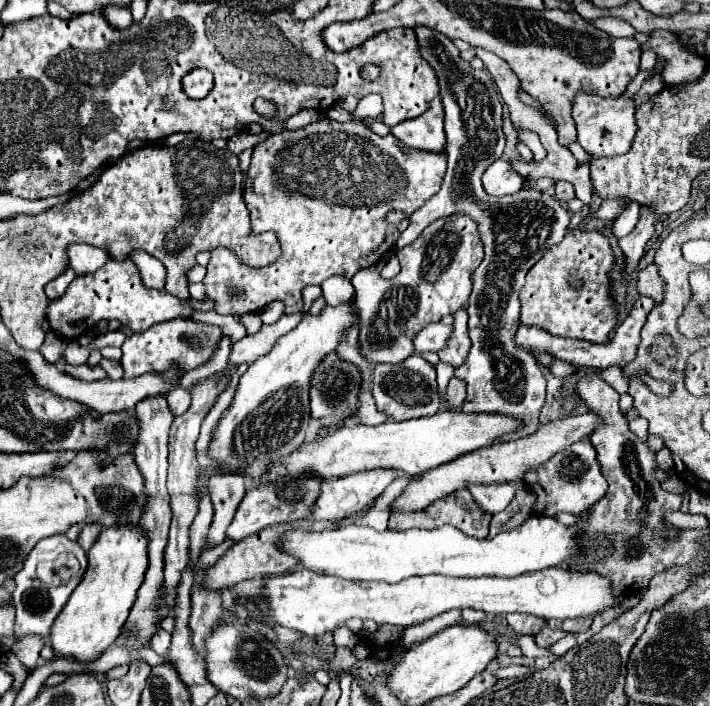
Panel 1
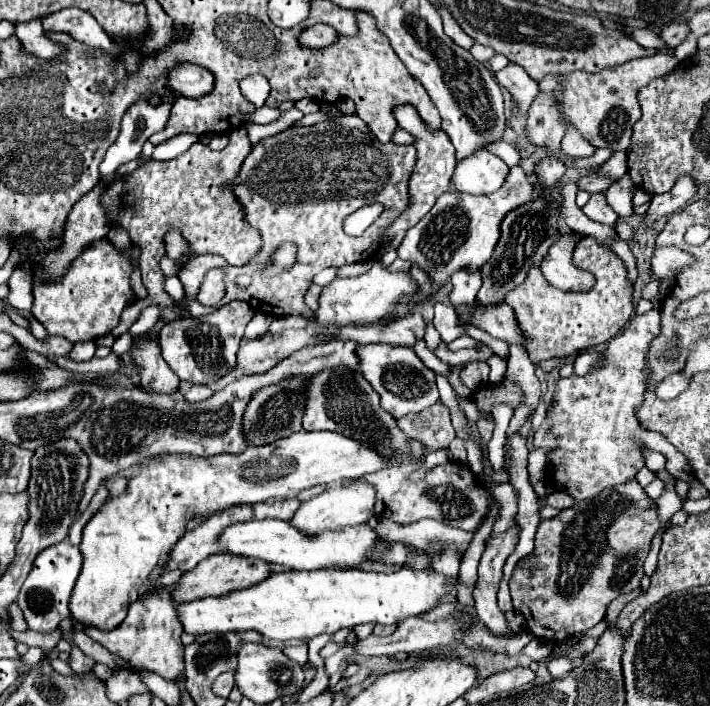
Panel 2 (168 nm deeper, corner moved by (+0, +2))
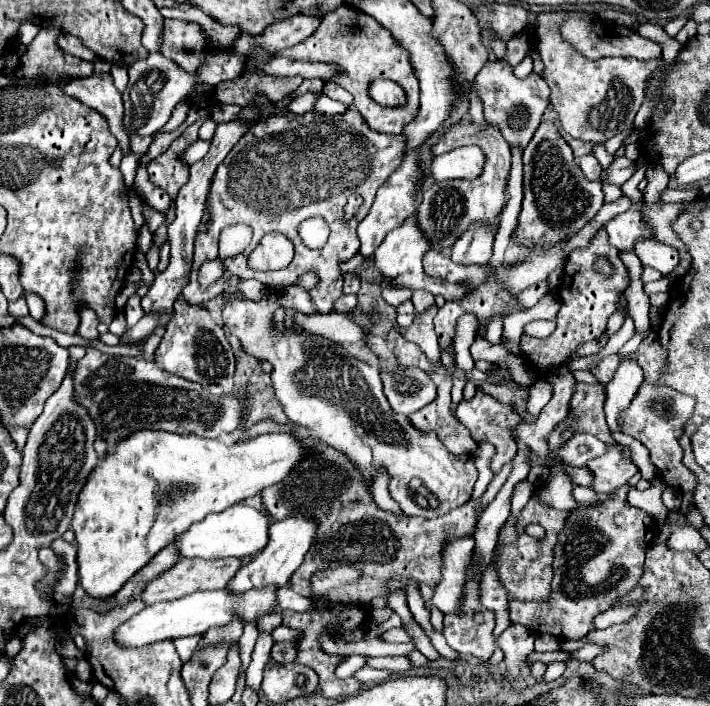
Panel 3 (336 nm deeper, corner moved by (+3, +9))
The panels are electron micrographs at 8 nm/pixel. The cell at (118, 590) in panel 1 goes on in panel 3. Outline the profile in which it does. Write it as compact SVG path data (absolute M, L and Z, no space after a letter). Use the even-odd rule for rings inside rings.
M138 430L136 434L130 434L124 442L116 444L114 452L102 456L76 502L72 530L78 542L82 588L94 598L110 598L152 558L152 554L168 546L168 542L172 542L176 534L188 530L192 522L200 522L212 512L226 510L228 506L258 494L266 486L278 484L306 454L308 450L304 450L292 434L264 434L244 442L238 440L232 446L226 446L220 440L192 434L182 436L166 430Z

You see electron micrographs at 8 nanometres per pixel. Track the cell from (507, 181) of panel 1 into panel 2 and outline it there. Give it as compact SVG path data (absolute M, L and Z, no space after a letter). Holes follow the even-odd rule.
M481 151L463 159L457 165L451 183L461 193L489 195L503 185L507 177L507 169L509 167L497 155L489 151Z

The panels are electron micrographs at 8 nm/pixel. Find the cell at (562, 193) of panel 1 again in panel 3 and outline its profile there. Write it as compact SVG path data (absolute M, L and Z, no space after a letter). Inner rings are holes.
M626 156L624 158L616 158L614 164L608 170L608 180L614 182L616 186L622 186L636 172L636 168L638 166L632 160L628 160Z

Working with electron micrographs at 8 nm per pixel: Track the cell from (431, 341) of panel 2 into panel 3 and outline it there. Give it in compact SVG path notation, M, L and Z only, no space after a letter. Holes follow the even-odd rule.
M416 290L412 294L412 302L414 302L416 312L424 312L424 310L428 310L434 304L434 296L428 294L428 292L424 292L424 290Z

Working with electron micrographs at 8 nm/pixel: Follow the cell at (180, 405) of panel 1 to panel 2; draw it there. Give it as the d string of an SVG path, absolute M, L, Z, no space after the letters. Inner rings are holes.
M193 385L186 393L185 397L190 402L197 402L208 399L214 395L214 391L209 386Z

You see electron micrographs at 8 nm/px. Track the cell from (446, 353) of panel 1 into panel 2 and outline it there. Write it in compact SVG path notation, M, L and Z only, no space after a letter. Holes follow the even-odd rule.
M459 271L451 275L451 283L453 289L449 293L449 305L453 309L459 309L459 305L471 305L471 301L475 301L475 295L481 287L481 275L477 273L467 273L467 271Z

